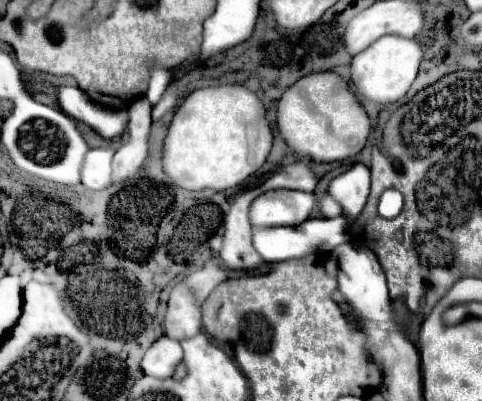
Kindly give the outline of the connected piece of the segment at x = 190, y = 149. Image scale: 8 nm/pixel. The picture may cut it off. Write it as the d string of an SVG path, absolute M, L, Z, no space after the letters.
M240 84L192 92L178 108L164 140L164 172L186 190L228 190L254 174L272 148L272 126L258 94Z

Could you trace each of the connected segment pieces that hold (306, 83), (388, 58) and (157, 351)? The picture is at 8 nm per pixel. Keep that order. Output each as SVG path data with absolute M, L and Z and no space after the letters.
M316 72L300 78L294 86L290 86L282 94L278 102L278 128L286 144L298 156L310 156L314 162L334 162L356 156L364 148L372 126L366 110L362 108L360 100L356 98L356 94L350 90L348 82L342 76L338 76L336 72Z
M382 36L372 46L368 46L366 50L352 58L352 82L358 90L358 96L380 104L392 104L400 100L410 90L418 74L422 56L424 56L422 46L414 38Z
M162 336L148 348L142 360L142 368L144 374L150 374L154 378L170 378L180 362L182 362L180 342Z

